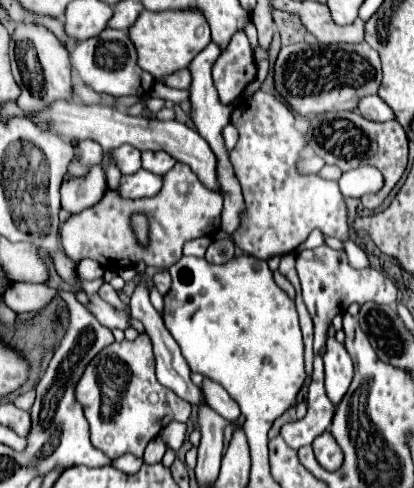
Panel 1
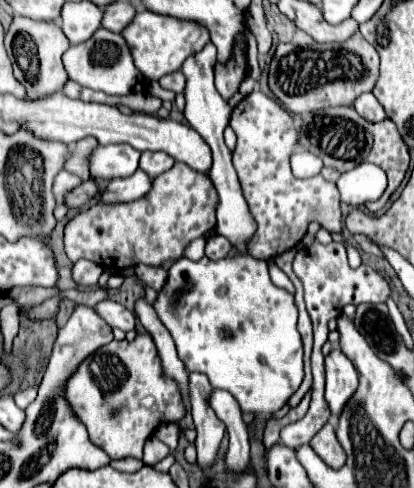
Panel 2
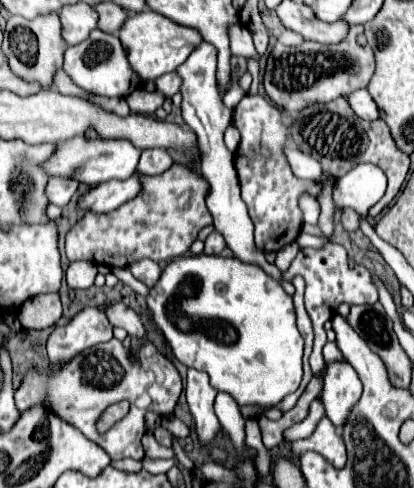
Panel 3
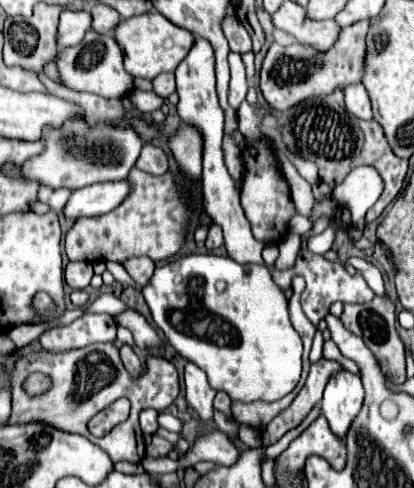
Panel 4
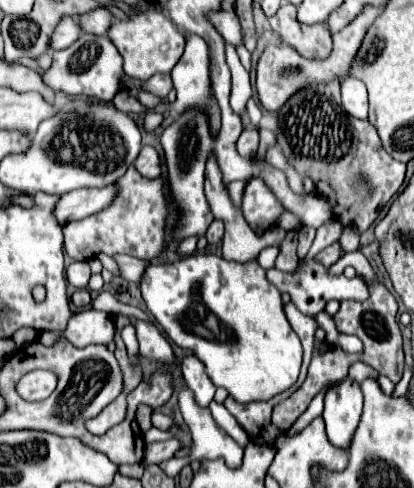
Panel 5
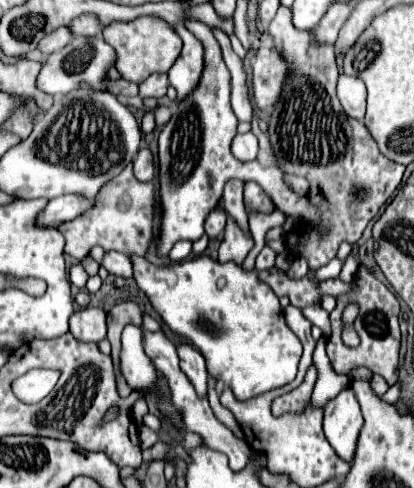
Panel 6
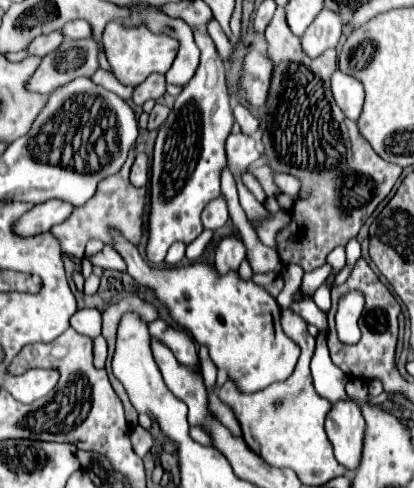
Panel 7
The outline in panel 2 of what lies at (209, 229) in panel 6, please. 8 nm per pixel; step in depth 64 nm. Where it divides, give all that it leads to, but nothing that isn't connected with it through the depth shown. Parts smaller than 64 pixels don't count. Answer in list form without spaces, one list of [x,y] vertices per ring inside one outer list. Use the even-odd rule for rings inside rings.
[[[214,234],[214,236],[210,236],[210,238],[206,240],[206,256],[208,256],[210,260],[226,258],[230,250],[232,250],[230,242],[228,242],[224,236],[220,236],[220,234]]]

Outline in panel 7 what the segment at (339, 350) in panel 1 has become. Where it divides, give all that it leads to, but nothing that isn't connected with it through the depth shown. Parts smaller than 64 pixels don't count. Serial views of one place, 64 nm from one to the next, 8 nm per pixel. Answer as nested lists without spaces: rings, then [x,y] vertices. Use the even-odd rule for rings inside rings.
[[[336,402],[326,420],[326,434],[334,446],[336,460],[350,472],[360,466],[366,422],[352,402]]]

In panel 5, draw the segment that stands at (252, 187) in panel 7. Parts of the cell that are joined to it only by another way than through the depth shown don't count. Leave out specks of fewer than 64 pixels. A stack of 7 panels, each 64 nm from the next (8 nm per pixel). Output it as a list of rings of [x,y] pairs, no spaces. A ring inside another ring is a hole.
[[[254,178],[246,182],[244,198],[242,198],[242,214],[252,228],[254,226],[262,226],[264,230],[270,228],[282,212],[284,212],[282,204],[266,188],[262,180]]]

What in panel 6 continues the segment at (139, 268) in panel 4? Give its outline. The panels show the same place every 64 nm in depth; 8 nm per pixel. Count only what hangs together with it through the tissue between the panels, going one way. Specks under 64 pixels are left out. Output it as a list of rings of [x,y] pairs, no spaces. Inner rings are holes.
[[[106,252],[100,266],[104,266],[108,272],[122,276],[122,278],[132,278],[132,262],[126,254],[122,252]]]

